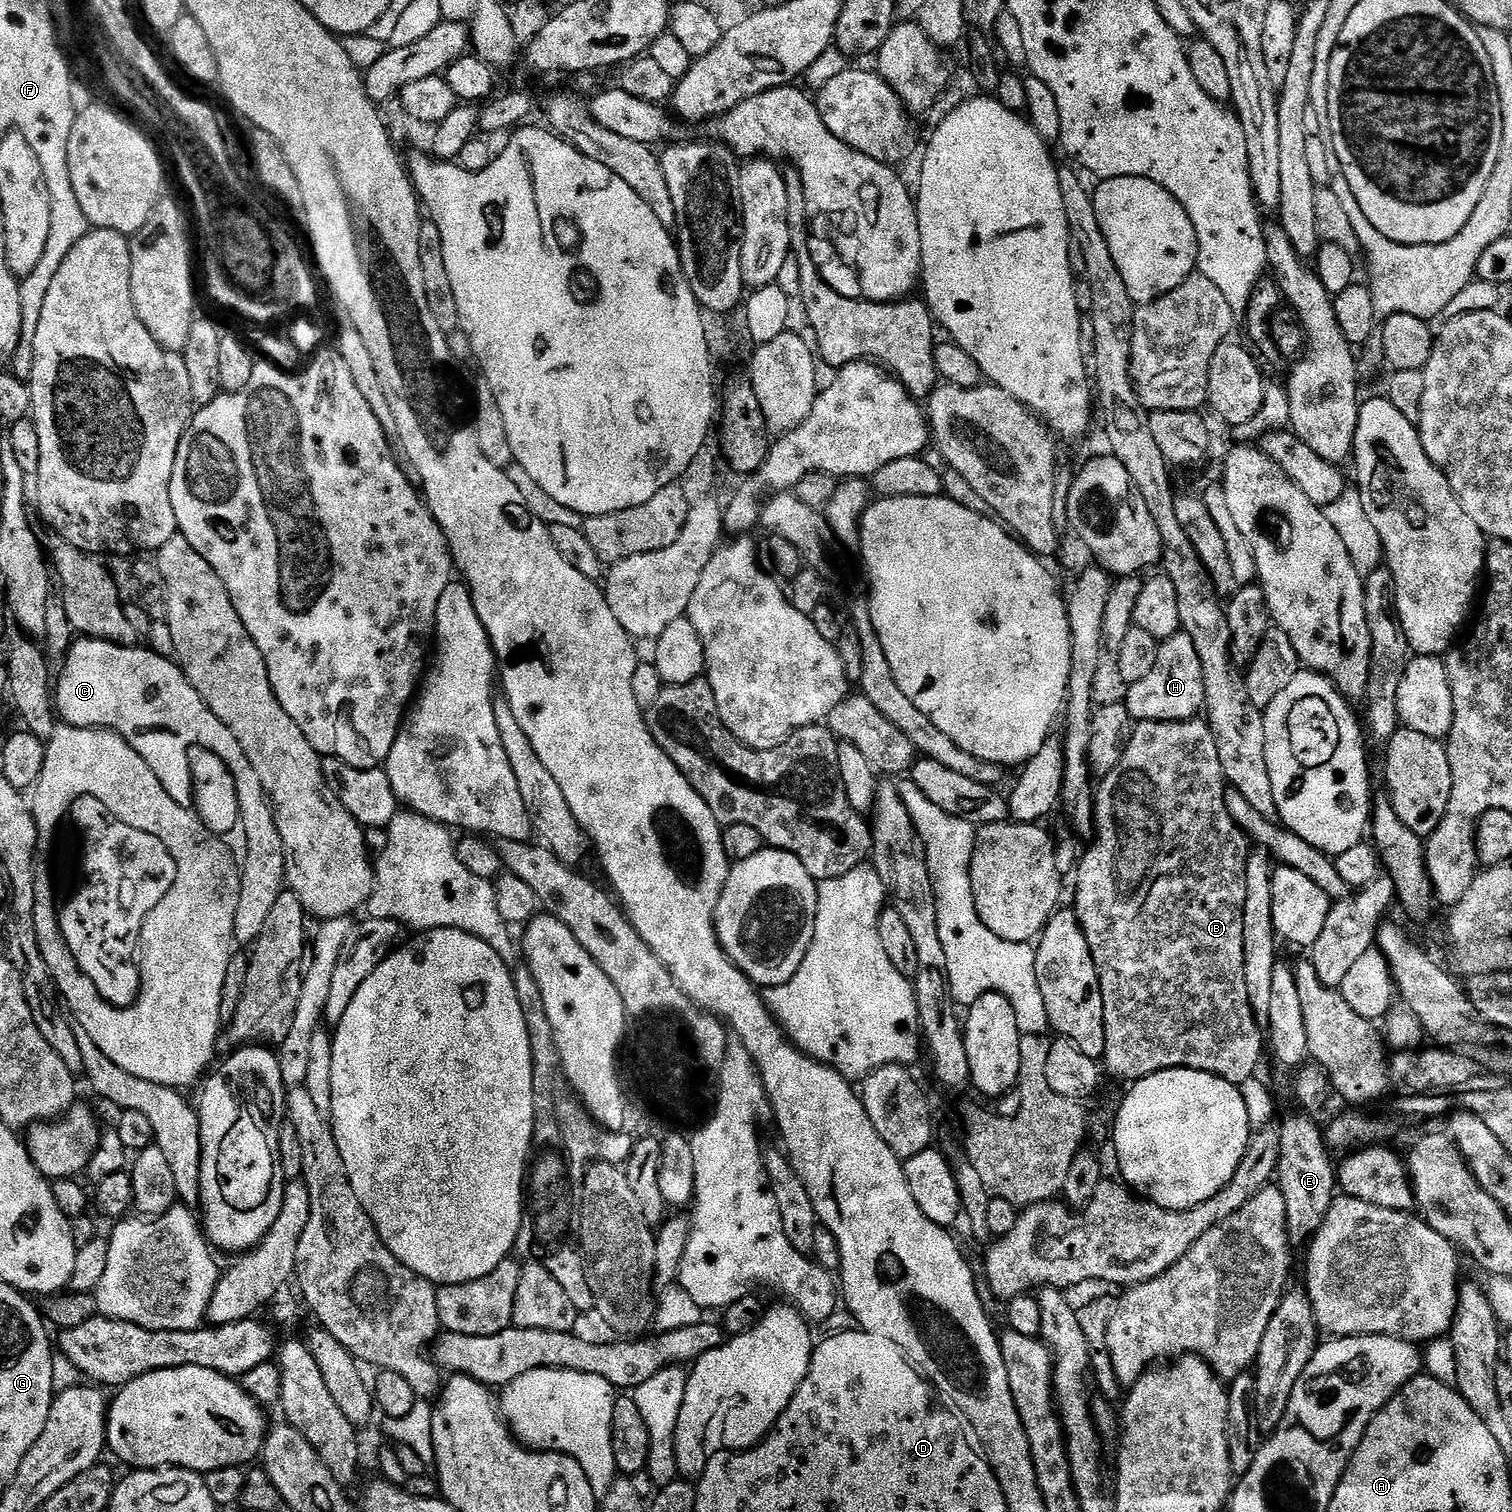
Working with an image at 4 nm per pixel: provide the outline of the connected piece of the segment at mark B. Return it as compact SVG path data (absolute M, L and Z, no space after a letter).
M1193 718L1174 722L1141 720L1132 729L1122 762L1099 781L1095 791L1096 823L1094 839L1088 853L1081 855L1076 872L1076 904L1074 911L1090 942L1090 954L1098 970L1104 1025L1106 1026L1106 1050L1102 1057L1103 1067L1120 1080L1135 1082L1150 1074L1165 1072L1171 1068L1189 1068L1209 1072L1237 1086L1257 1075L1260 1055L1266 1052L1266 1036L1258 1026L1250 1010L1250 998L1246 998L1246 974L1242 950L1242 914L1246 906L1246 866L1250 841L1237 826L1228 809L1226 781L1222 762L1218 758L1218 746L1214 742L1212 727L1207 719Z

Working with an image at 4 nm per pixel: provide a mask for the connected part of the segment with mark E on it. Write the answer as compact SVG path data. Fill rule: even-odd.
M1308 1114L1292 1116L1284 1125L1279 1125L1280 1134L1280 1157L1274 1177L1278 1185L1282 1198L1286 1198L1286 1230L1288 1231L1288 1243L1293 1246L1307 1245L1315 1236L1316 1231L1322 1226L1326 1214L1330 1210L1332 1201L1338 1195L1338 1168L1332 1159L1333 1153L1328 1147L1326 1132L1312 1121L1313 1117Z

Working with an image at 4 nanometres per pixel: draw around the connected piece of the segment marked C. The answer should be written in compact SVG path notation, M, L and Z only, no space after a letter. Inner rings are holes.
M91 638L77 641L64 660L60 681L54 684L54 707L63 723L117 732L130 747L138 750L143 760L148 761L166 794L185 806L193 803L188 751L194 747L205 748L226 762L238 790L239 823L242 828L244 826L245 840L238 914L234 914L234 940L237 945L255 945L266 926L266 918L270 918L270 909L285 891L286 881L282 838L250 758L246 758L238 738L234 738L232 731L212 713L210 706L206 706L198 690L194 690L179 663L147 647L111 644ZM156 748L161 748L164 756L152 756Z

